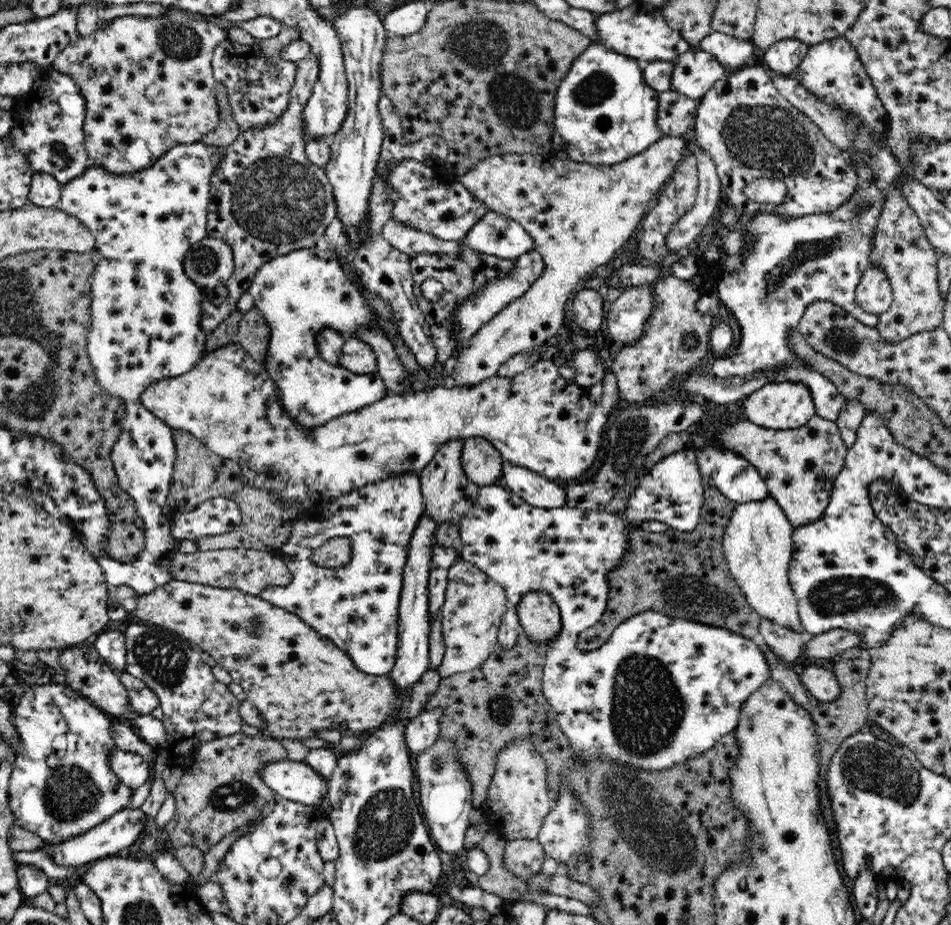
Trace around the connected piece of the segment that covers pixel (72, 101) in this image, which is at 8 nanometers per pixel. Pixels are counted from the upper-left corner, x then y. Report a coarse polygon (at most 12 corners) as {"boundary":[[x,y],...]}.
{"boundary":[[51,68],[17,99],[8,134],[64,185],[92,160],[84,98]]}

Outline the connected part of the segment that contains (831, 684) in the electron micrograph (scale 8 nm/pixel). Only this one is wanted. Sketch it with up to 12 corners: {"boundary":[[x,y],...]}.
{"boundary":[[815,662],[801,675],[820,702],[838,698],[840,687],[828,664]]}

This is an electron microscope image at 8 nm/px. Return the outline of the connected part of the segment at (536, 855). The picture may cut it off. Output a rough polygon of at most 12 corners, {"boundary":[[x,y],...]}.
{"boundary":[[537,838],[509,840],[504,868],[526,882],[546,855]]}

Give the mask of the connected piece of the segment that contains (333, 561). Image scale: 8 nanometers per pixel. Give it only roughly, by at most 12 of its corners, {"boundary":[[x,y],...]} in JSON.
{"boundary":[[333,537],[316,548],[312,563],[338,569],[350,562],[352,539]]}

